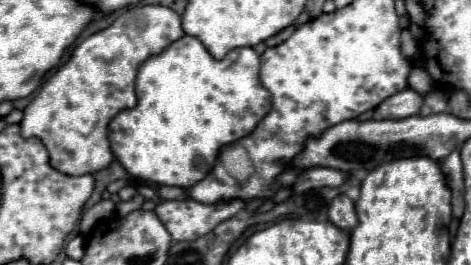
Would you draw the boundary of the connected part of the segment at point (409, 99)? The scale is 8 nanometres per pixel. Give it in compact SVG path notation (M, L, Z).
M406 88L394 96L390 96L388 100L384 100L378 108L376 108L376 120L384 120L384 118L408 118L420 112L424 104L424 96L416 94L416 90Z

